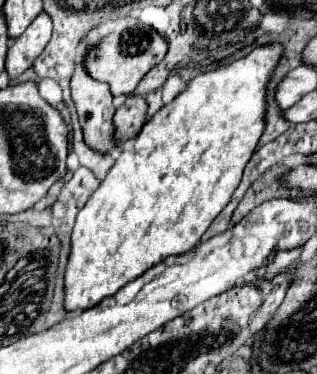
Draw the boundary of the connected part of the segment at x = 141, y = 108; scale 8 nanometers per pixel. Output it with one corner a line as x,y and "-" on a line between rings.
129,95
125,105
121,105
113,117
117,145
139,135
139,129
145,123
145,115
147,115
147,101
139,95

